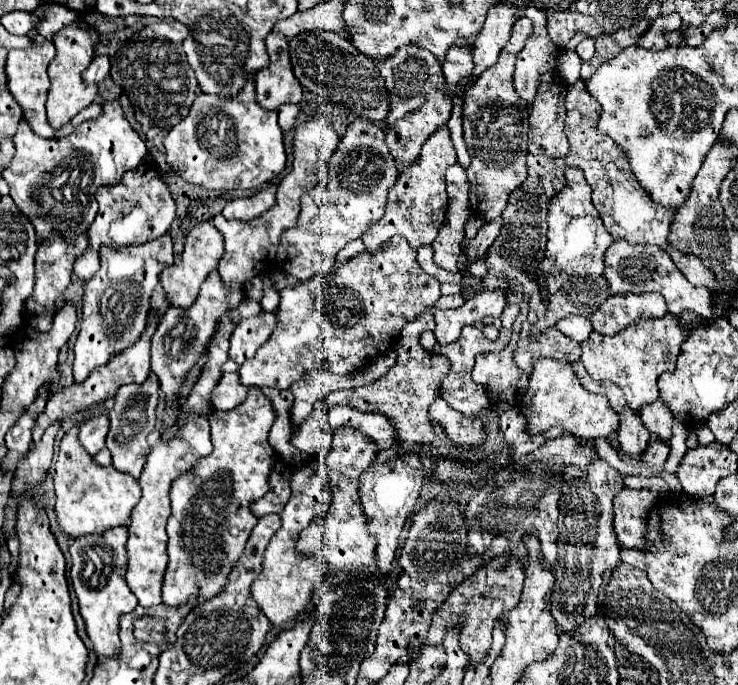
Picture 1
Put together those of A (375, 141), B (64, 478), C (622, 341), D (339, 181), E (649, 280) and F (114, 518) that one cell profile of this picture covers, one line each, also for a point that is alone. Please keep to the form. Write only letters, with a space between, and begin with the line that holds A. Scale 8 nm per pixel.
A D
B F
C
E

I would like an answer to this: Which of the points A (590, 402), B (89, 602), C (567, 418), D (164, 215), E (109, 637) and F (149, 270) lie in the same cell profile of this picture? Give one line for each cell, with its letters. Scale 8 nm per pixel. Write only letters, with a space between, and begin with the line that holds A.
A C
B E
D
F

